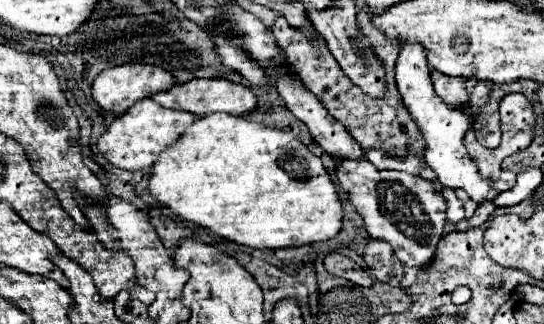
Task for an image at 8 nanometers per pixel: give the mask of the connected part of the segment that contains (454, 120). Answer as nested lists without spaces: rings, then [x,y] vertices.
[[[406,42],[400,50],[398,62],[396,62],[396,86],[402,96],[404,106],[408,108],[410,116],[416,120],[420,132],[424,134],[424,140],[428,142],[428,152],[424,154],[424,160],[428,160],[428,166],[438,174],[440,182],[450,188],[462,188],[474,202],[482,204],[486,200],[494,200],[500,192],[508,190],[516,182],[516,174],[504,170],[498,180],[482,178],[478,172],[476,162],[470,158],[466,146],[464,146],[464,134],[470,128],[468,114],[448,108],[434,92],[432,80],[430,80],[430,68],[426,60],[424,46],[420,42]]]

